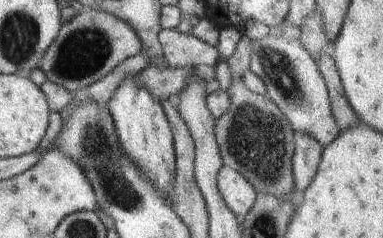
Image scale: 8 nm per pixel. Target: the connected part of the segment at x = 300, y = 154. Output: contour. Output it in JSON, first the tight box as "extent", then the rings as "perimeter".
{"extent":[292,133,324,193],"perimeter":[[[294,133],[295,153],[292,159],[294,189],[303,193],[319,169],[324,147],[307,133]]]}

